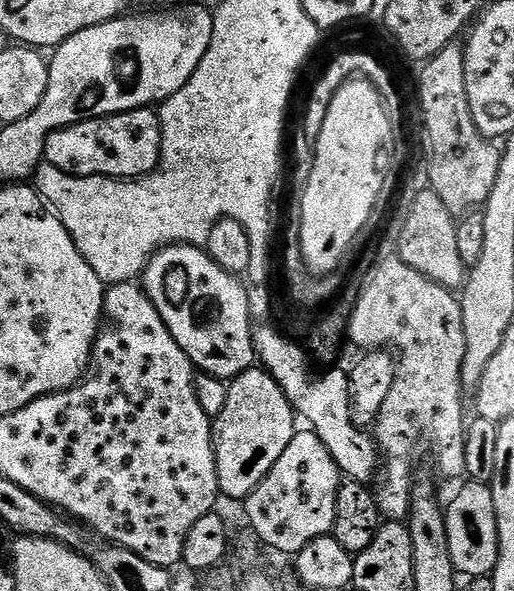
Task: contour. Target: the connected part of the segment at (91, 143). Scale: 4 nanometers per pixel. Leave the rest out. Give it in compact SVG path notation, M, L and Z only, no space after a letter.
M141 107L138 111L121 111L118 115L105 115L102 119L83 119L47 136L44 162L72 175L104 175L118 181L140 179L143 175L150 175L161 162L161 116L156 110Z

